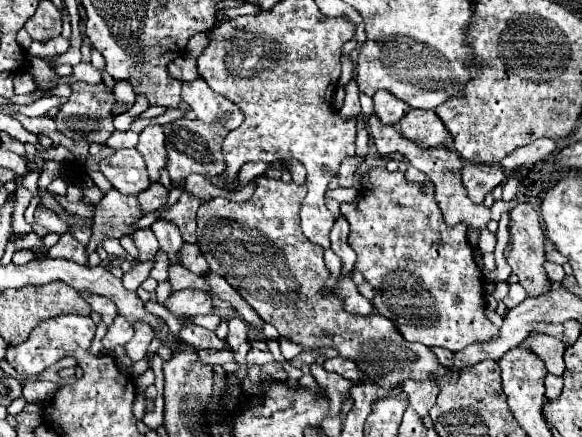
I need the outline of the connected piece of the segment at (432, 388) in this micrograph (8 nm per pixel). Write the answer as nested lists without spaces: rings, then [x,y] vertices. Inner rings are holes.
[[[429,376],[423,382],[405,380],[401,382],[401,390],[409,396],[409,406],[419,414],[419,418],[425,418],[435,404],[435,398],[439,394],[439,384],[435,382],[435,376]]]

